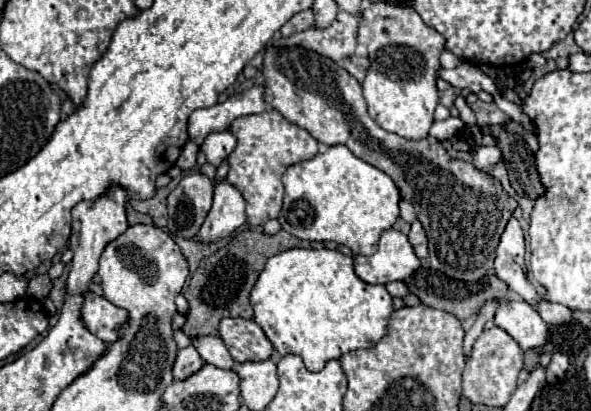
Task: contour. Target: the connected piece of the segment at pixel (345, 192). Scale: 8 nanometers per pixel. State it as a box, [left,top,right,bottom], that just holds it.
[279,146,399,254]

